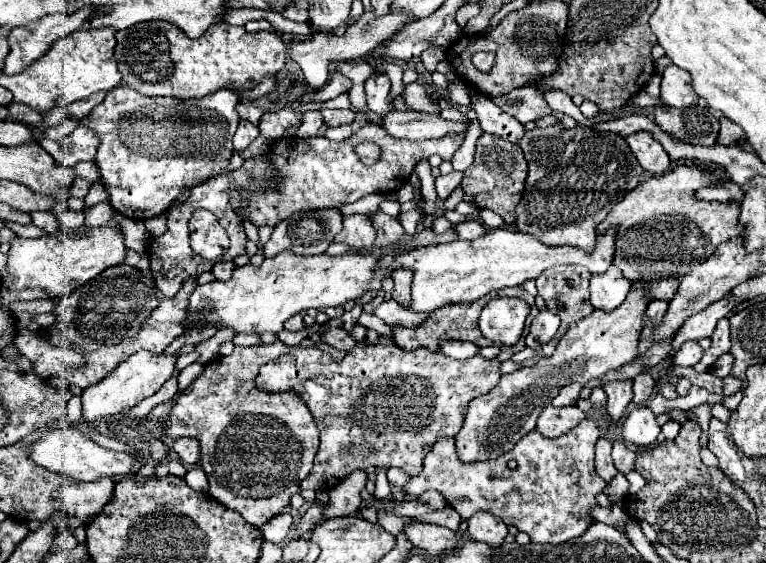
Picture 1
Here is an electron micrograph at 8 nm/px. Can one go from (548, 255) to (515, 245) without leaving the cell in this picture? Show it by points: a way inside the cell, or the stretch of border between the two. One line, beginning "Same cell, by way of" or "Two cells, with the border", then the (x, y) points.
Same cell, by way of (532, 250)

